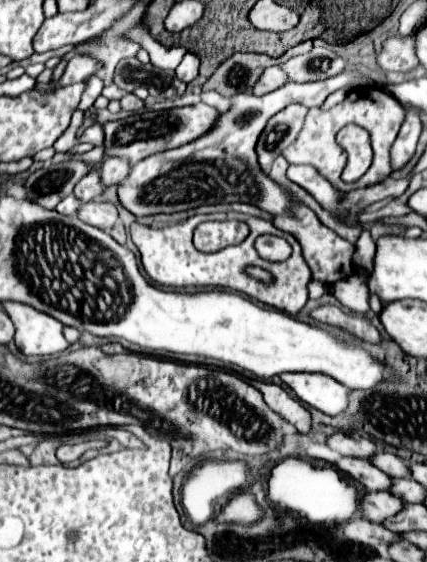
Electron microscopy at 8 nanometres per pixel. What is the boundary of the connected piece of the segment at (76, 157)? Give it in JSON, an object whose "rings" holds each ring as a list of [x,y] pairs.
{"rings":[[[104,146],[94,147],[91,151],[88,151],[83,154],[74,154],[71,157],[71,160],[74,161],[85,161],[85,162],[99,162],[104,158]]]}

